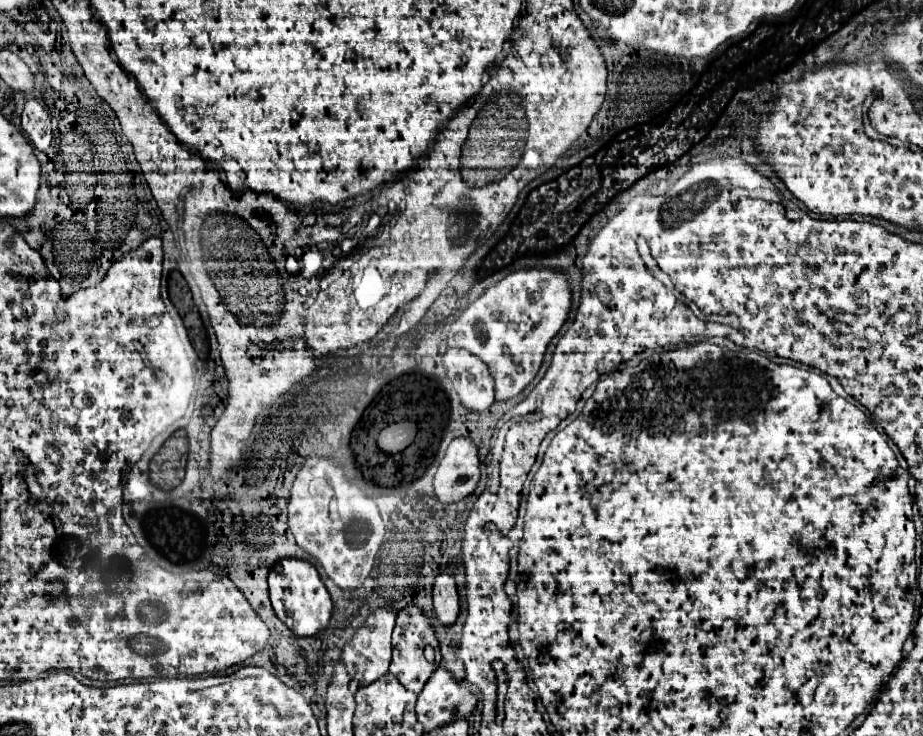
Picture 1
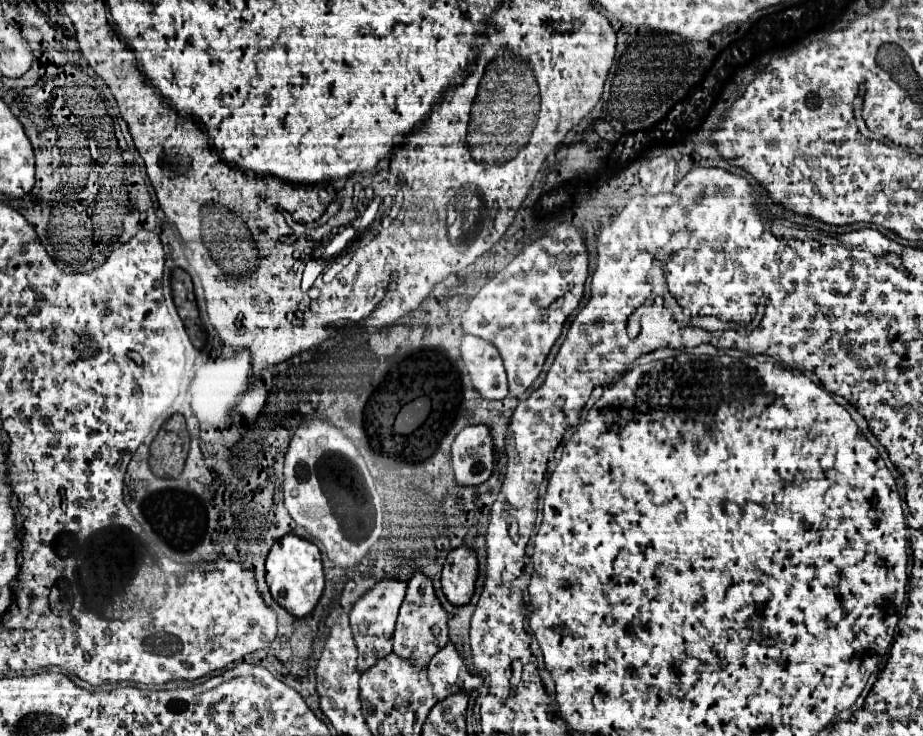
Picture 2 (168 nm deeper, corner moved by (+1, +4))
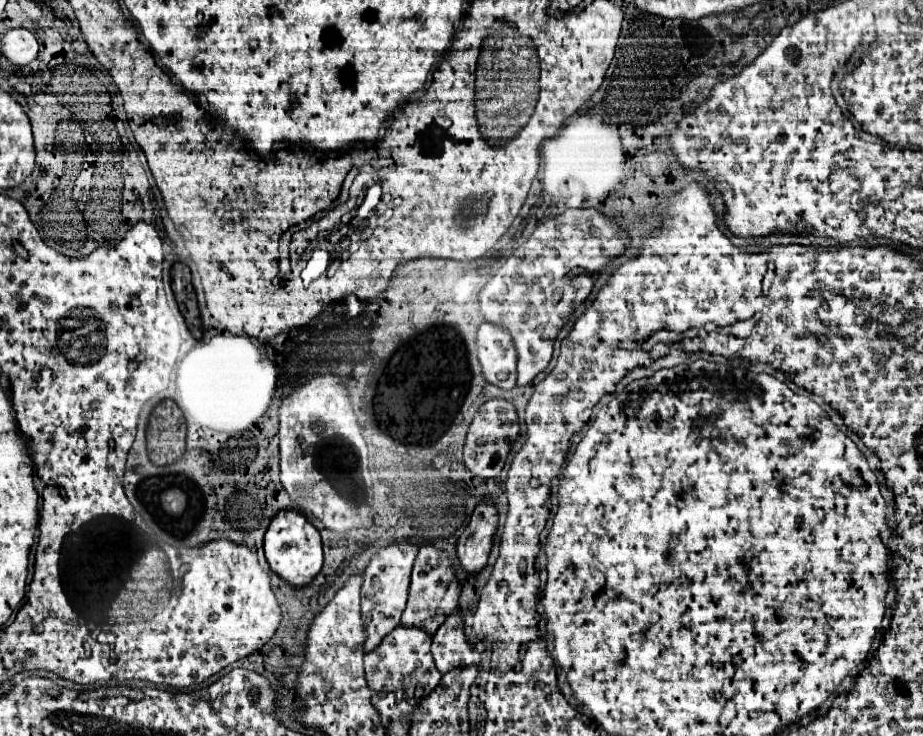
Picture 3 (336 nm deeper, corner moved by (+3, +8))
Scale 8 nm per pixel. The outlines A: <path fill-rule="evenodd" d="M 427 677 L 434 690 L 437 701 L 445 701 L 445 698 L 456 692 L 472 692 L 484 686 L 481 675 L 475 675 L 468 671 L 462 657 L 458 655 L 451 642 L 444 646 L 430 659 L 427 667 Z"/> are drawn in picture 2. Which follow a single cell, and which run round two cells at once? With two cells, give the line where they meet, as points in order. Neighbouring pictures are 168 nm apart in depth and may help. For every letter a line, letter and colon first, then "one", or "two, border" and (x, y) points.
A: one

